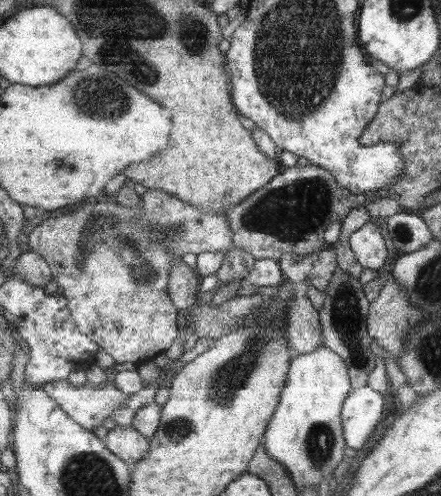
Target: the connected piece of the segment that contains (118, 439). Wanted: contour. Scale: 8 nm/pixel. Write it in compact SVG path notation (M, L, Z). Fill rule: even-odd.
M116 425L108 431L106 445L131 467L151 453L151 440L133 426Z

